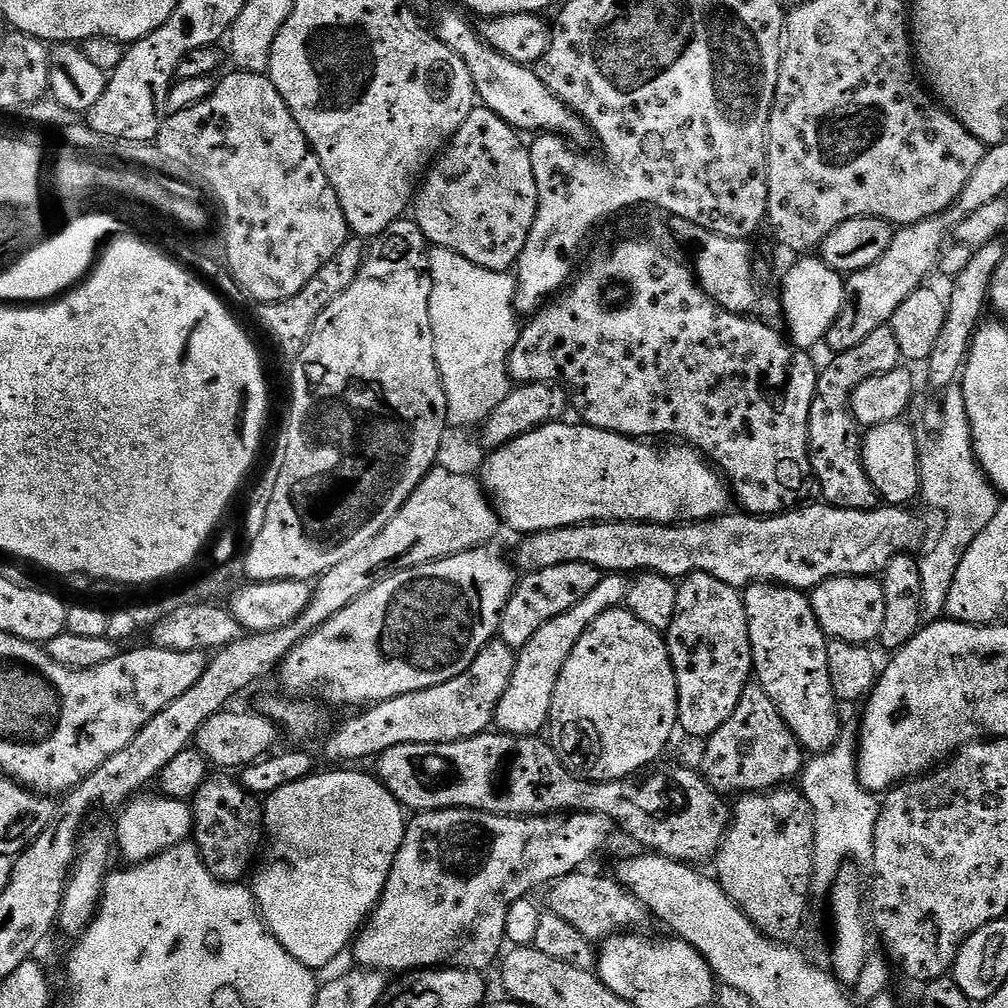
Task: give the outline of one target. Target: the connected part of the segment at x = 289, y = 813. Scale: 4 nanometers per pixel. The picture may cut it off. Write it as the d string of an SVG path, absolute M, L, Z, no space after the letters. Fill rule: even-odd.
M320 770L306 777L305 780L290 782L278 790L274 790L263 801L266 847L262 852L262 863L255 869L254 875L251 877L251 880L253 880L250 880L252 897L256 899L256 907L265 928L274 934L274 938L278 938L278 942L282 942L282 946L291 956L298 958L298 962L302 962L313 970L321 970L320 968L326 967L331 960L338 959L343 952L346 952L349 945L353 943L354 937L364 927L368 917L372 915L372 909L375 908L380 900L386 882L390 878L390 870L394 866L394 858L402 846L402 838L404 837L406 827L406 816L404 820L406 809L404 805L398 803L392 797L390 790L385 788L375 775L369 774L367 776L364 772L328 771L332 772L323 772L323 770Z

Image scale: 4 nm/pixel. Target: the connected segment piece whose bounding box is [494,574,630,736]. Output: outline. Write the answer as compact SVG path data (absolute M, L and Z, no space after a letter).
M624 574L601 575L598 586L574 606L574 610L566 610L566 614L558 614L551 622L546 622L524 648L519 649L514 678L510 678L510 686L506 686L506 694L502 694L502 702L496 707L495 727L512 736L534 736L549 727L552 714L552 695L558 686L558 678L562 674L562 666L566 666L566 658L578 646L578 638L586 634L586 630L602 614L612 608L624 604L628 593L629 577Z

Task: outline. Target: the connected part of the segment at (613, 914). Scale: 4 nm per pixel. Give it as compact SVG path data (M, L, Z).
M592 870L572 872L561 880L553 880L548 892L547 911L558 914L558 918L570 922L581 934L593 942L603 942L617 932L639 929L644 919L649 919L648 907L630 890L626 890L614 878L595 876Z

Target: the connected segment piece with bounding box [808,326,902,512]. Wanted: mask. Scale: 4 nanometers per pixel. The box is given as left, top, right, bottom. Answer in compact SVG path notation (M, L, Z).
M890 326L873 330L864 341L858 342L854 350L837 352L831 357L828 365L819 369L816 378L816 397L810 406L810 422L808 423L808 449L812 455L812 471L818 481L818 488L824 491L823 499L833 508L846 510L862 510L869 512L881 507L882 497L872 485L872 479L864 468L864 442L860 423L852 413L852 395L866 378L874 378L878 374L886 374L886 370L901 367L902 357L898 350L898 338L894 338L894 330Z

